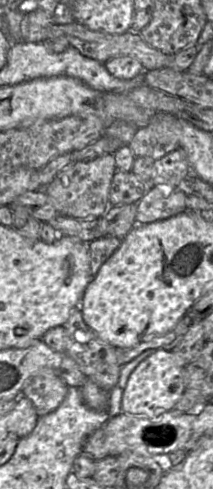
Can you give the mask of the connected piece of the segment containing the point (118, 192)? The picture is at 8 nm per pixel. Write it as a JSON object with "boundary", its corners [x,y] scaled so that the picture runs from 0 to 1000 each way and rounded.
{"boundary":[[[545,348],[512,384],[507,409],[521,421],[638,417],[723,376],[695,370],[685,382],[615,350]]]}

